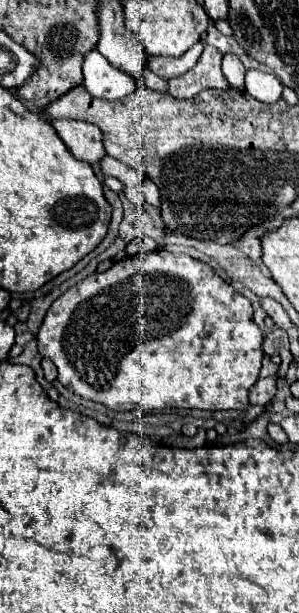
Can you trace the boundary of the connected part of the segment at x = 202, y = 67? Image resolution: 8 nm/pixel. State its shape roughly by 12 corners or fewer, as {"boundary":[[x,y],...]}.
{"boundary":[[205,46],[189,72],[169,80],[173,98],[205,88],[231,88],[221,72],[221,52]]}

